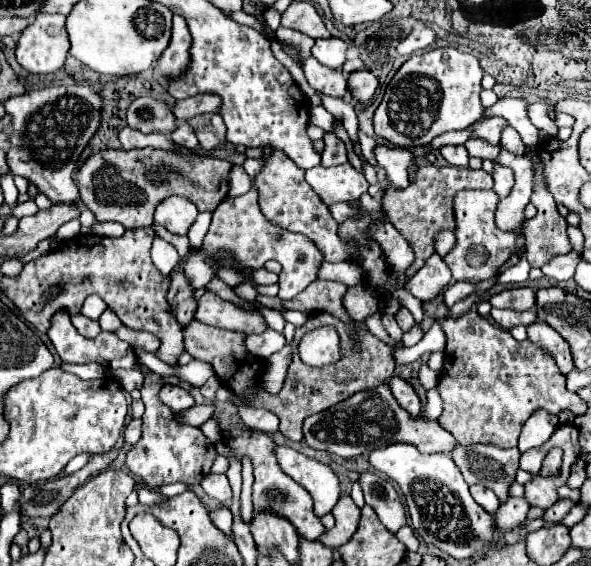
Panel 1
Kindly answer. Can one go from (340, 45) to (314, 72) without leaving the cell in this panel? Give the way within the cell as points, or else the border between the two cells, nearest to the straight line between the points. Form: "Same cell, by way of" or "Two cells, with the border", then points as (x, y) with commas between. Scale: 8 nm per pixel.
Two cells, with the border (312, 55), (322, 65), (328, 66), (332, 69), (341, 69)

